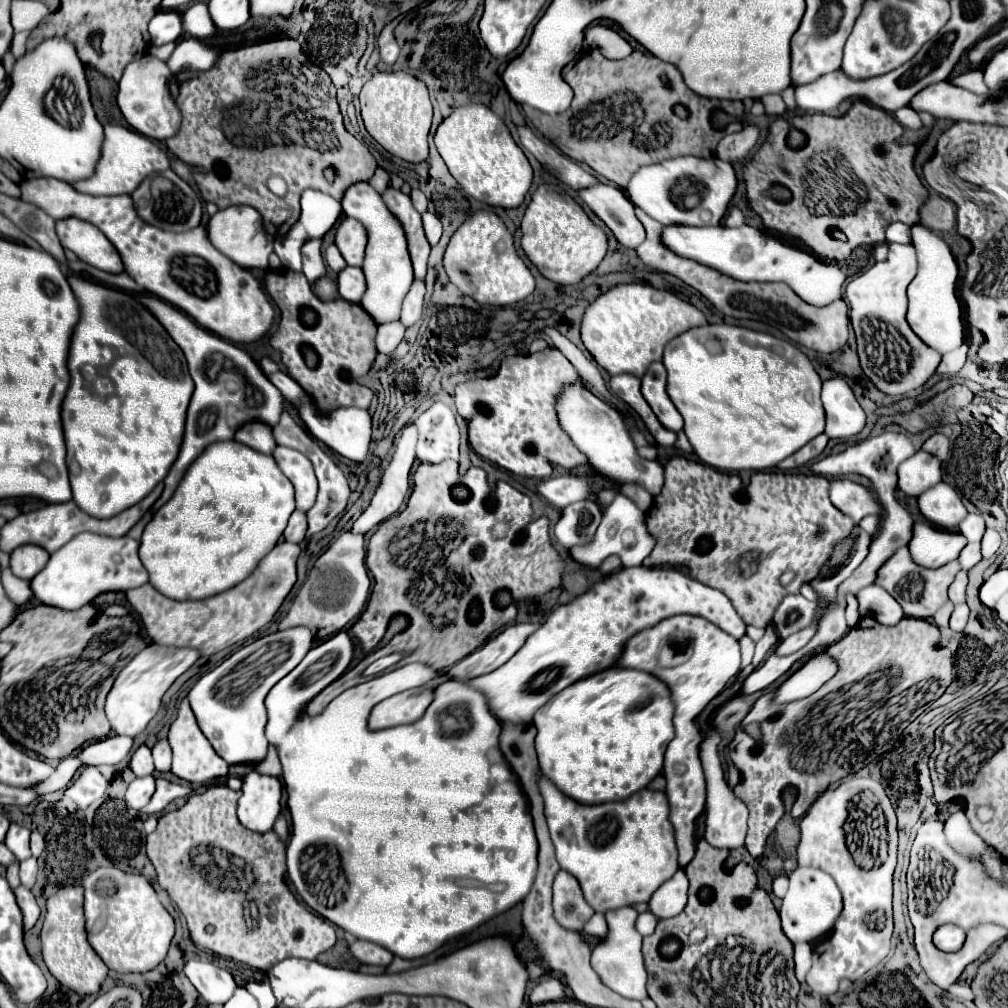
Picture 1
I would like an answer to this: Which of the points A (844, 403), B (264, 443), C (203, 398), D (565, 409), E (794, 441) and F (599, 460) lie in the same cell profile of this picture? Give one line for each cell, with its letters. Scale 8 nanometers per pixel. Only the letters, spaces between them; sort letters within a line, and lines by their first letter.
A
B
C
D F
E

